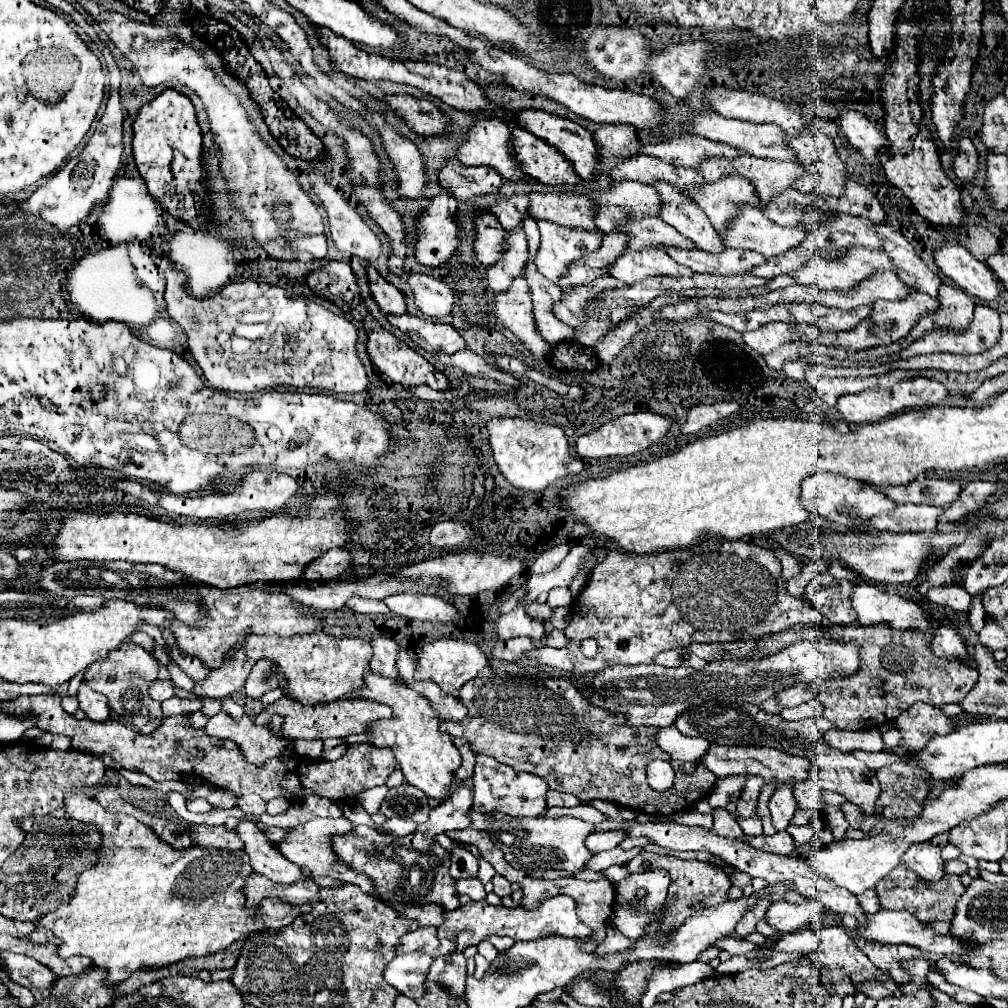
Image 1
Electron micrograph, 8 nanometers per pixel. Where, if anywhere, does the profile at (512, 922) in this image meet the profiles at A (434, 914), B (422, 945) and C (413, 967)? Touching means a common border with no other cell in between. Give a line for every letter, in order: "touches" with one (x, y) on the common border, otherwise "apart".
A: touches (443, 919)
B: touches (444, 938)
C: apart

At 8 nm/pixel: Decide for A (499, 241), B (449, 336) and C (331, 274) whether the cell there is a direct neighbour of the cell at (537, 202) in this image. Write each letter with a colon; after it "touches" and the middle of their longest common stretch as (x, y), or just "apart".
A: apart
B: apart
C: apart

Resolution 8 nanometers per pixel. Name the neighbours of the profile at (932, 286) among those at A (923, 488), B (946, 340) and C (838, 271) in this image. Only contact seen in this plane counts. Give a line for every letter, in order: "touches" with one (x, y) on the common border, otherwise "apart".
A: apart
B: apart
C: touches (891, 258)

